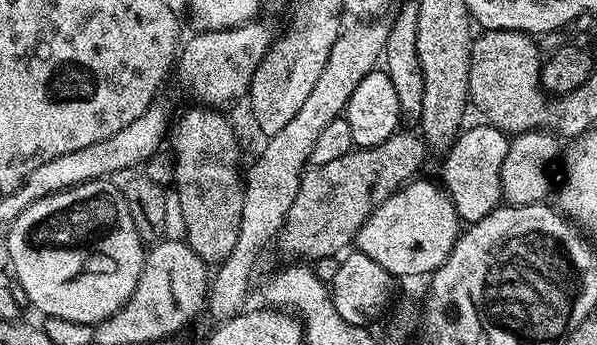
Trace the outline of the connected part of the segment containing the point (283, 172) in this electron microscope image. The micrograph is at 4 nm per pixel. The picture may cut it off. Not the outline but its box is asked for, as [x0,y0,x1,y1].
[207,20,389,328]

